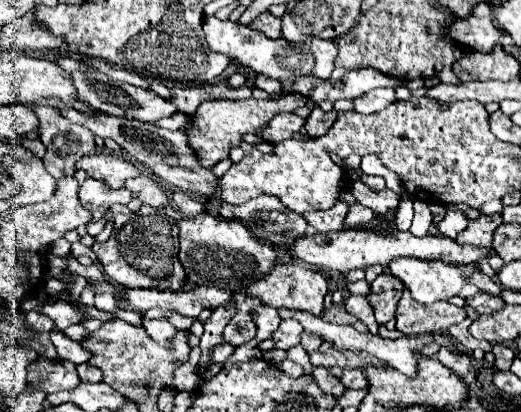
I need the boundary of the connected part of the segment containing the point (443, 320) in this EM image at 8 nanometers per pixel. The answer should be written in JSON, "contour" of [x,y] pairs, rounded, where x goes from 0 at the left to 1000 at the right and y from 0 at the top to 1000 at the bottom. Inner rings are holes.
{"contour":[[[775,704],[768,738],[764,738],[764,757],[760,757],[760,796],[779,816],[848,811],[868,786],[879,786],[891,772],[894,772],[891,748],[868,743],[860,733],[814,743],[791,728],[787,709]]]}

